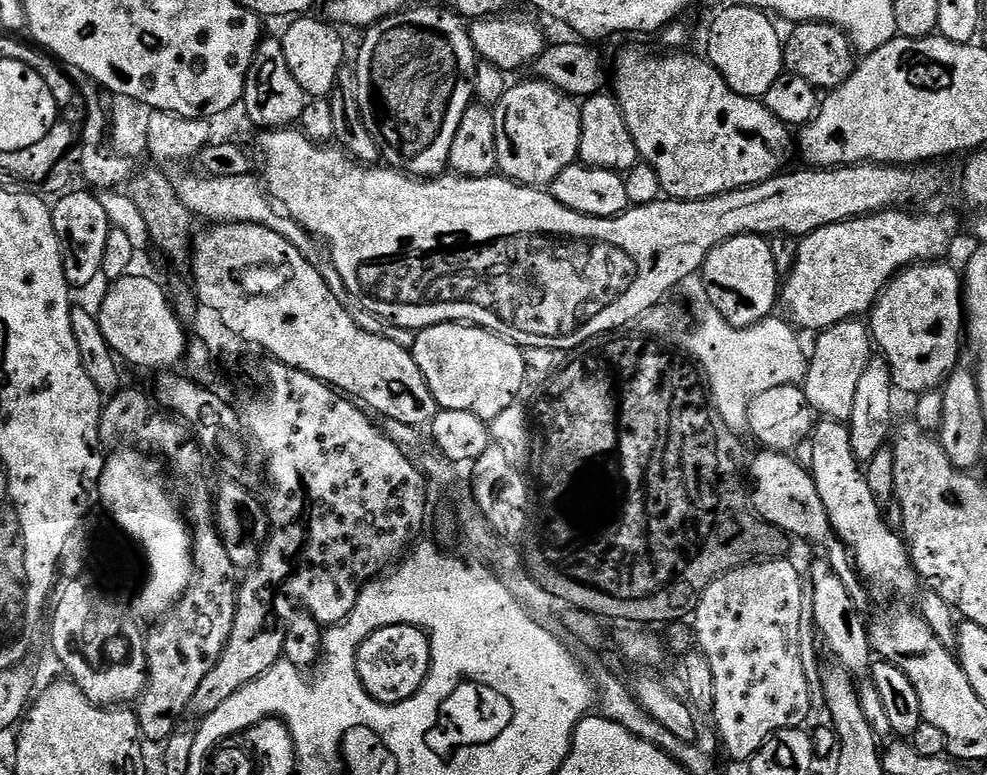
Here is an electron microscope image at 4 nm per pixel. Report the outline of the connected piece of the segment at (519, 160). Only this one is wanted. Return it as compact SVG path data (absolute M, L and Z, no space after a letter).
M529 78L525 84L513 83L494 105L496 117L494 130L498 144L498 169L509 180L529 188L543 189L551 186L554 178L562 174L571 164L577 163L580 154L580 104L573 97L559 92L542 80Z

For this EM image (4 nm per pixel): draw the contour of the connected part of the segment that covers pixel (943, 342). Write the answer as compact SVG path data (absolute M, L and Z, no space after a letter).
M921 262L917 265L912 265L909 268L905 268L903 272L897 273L895 279L887 285L887 287L880 293L880 297L877 300L874 307L872 307L870 313L870 335L874 341L875 347L878 349L879 355L890 366L890 374L892 375L893 385L897 389L900 388L904 392L912 392L911 394L919 394L922 392L934 392L937 391L947 380L958 363L960 358L960 340L962 344L962 337L966 332L966 313L963 305L963 283L959 271L957 272L950 266L944 264L946 262Z

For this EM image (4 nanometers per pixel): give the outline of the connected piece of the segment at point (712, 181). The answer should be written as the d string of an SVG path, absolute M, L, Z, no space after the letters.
M624 48L616 56L616 69L610 72L610 88L624 111L634 146L640 160L658 174L661 193L674 200L708 200L711 196L771 180L785 167L788 155L794 152L794 136L788 133L791 132L789 125L774 118L760 100L734 94L707 59L699 60L688 54L676 50L664 54L668 56L655 56L644 48Z

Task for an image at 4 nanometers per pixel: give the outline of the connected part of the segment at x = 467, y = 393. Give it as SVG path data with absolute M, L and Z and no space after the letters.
M463 322L422 328L416 332L416 341L410 351L418 370L422 370L422 378L426 378L426 386L430 386L430 394L434 394L437 405L443 410L470 410L470 414L478 414L478 418L490 422L498 418L502 410L517 403L519 396L516 395L524 388L524 375L528 372L525 349L484 328Z

